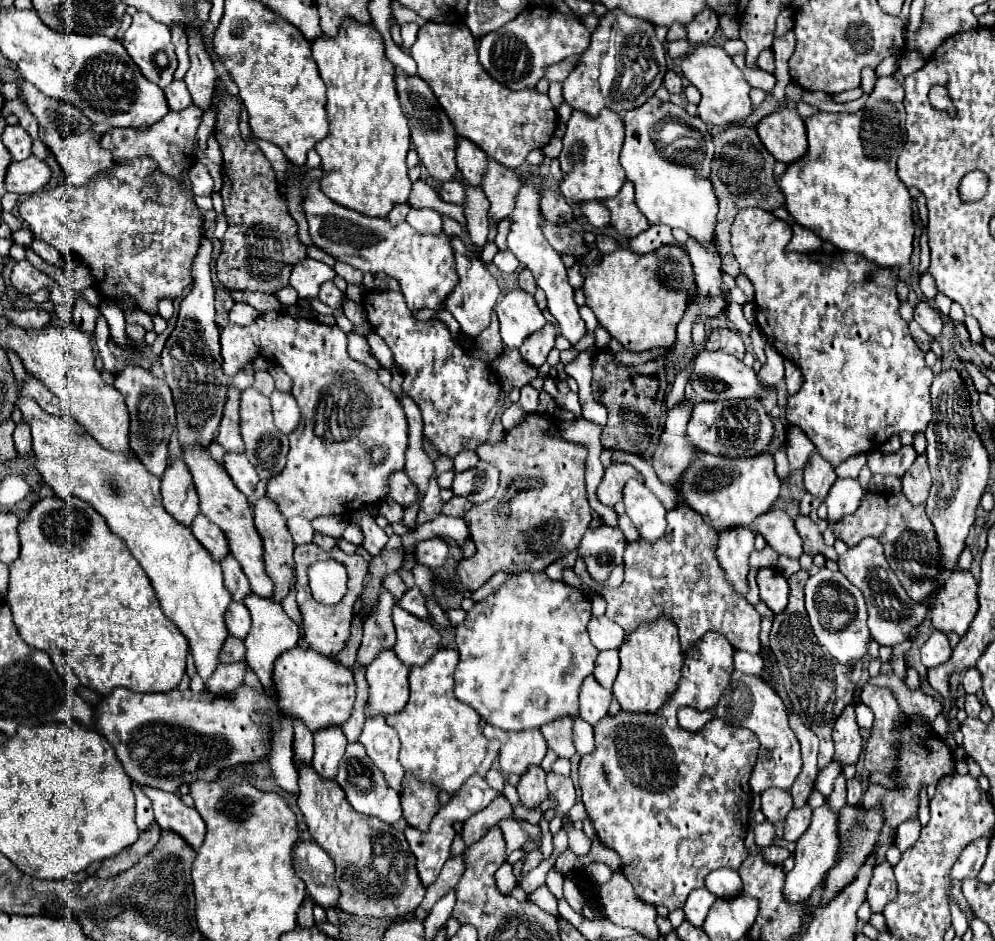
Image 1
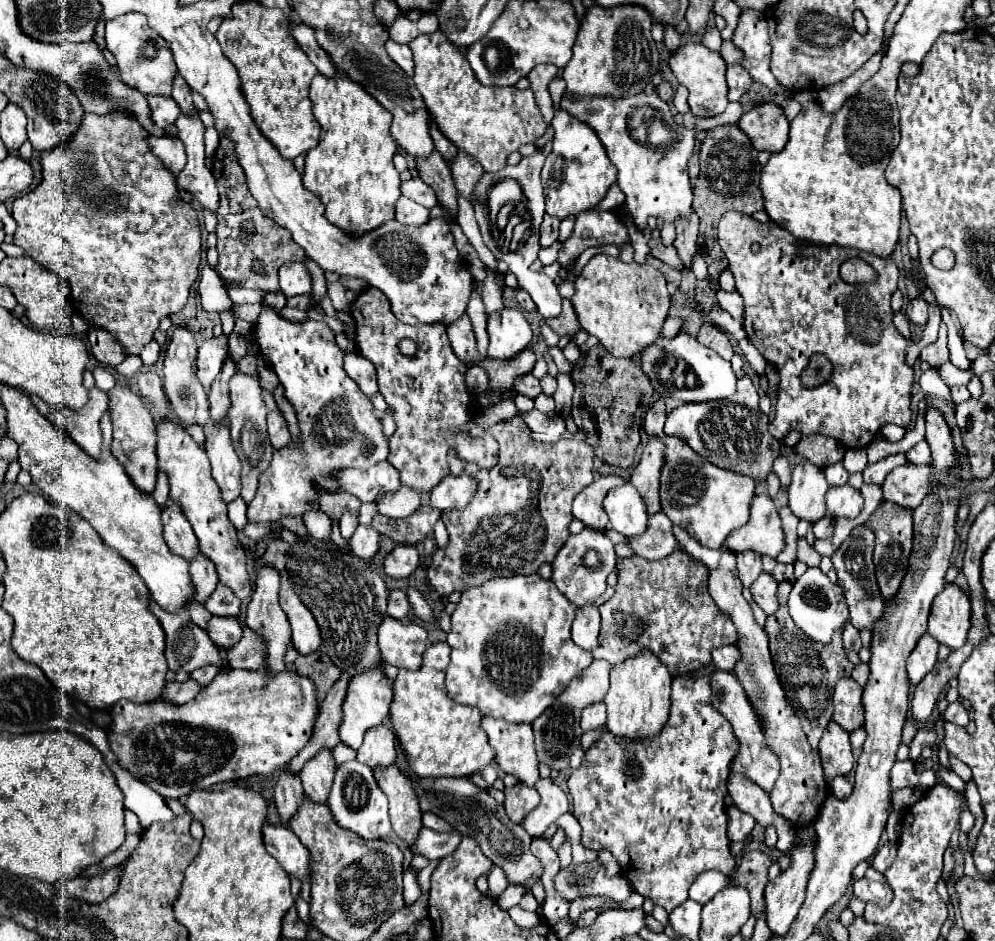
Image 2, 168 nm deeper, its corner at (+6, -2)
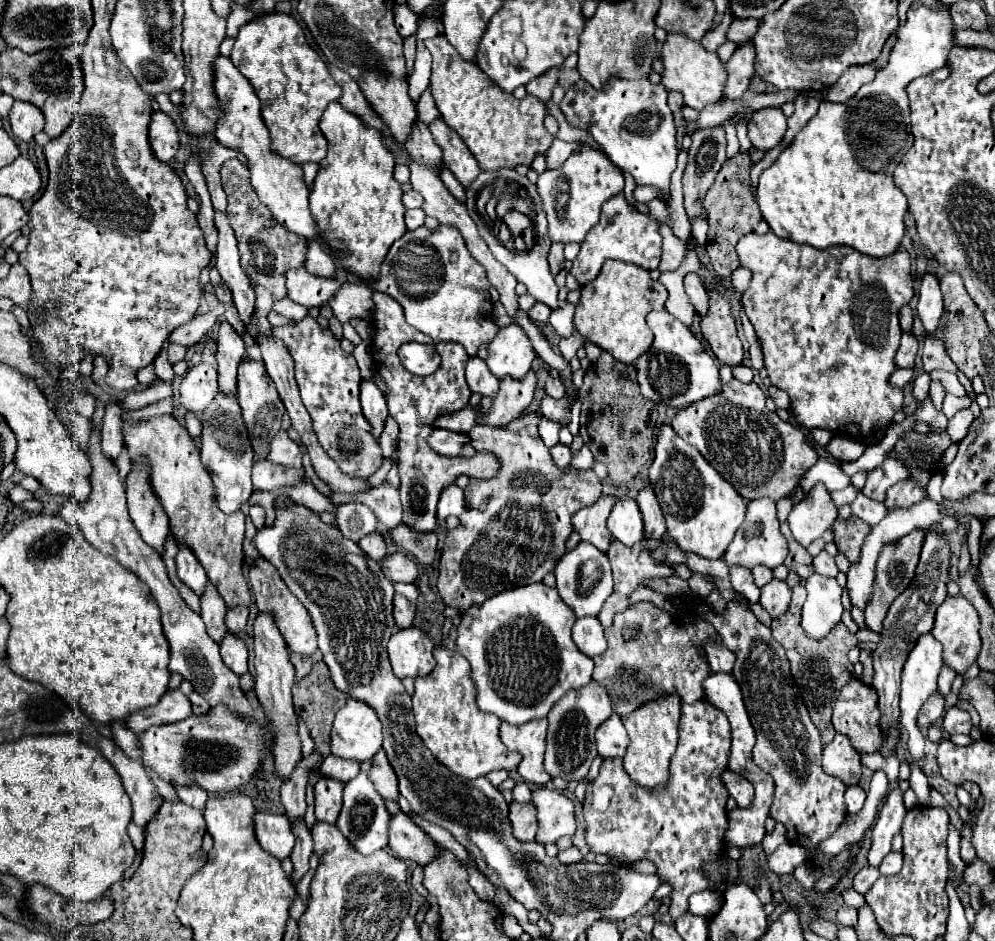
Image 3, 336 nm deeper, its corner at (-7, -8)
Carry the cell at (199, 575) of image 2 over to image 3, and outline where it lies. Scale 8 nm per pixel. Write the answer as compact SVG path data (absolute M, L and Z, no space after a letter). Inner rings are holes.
M210 582L206 588L206 596L202 596L200 600L202 600L200 616L206 624L206 632L216 644L220 644L228 632L228 628L224 624L226 604L222 604L222 600L218 600L218 592L214 592L214 588L210 588Z

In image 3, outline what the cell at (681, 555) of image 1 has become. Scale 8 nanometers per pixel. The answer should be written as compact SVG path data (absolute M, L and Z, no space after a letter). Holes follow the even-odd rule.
M638 602L634 608L620 612L604 634L608 650L602 656L592 658L592 680L606 688L614 704L612 710L622 720L646 702L668 694L680 696L682 704L702 700L702 680L710 674L710 666L706 656L700 654L700 642L716 638L716 630L698 614L688 616L682 624L676 624L668 612L656 608L652 602Z

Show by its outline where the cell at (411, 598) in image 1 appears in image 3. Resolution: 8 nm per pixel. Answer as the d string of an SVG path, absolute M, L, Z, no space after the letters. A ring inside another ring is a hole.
M394 594L394 620L398 628L410 628L414 620L414 606L400 594Z

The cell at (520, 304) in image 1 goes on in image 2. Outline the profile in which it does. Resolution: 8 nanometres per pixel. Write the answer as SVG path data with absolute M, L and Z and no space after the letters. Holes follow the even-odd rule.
M503 308L487 318L489 332L489 358L505 360L513 358L533 340L531 326L521 310Z

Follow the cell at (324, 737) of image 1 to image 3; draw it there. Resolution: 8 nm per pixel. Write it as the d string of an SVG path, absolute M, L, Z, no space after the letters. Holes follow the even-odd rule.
M324 776L318 778L318 784L314 788L314 794L316 794L314 814L320 822L326 822L326 824L336 822L342 808L342 788L344 784L338 780L324 778Z

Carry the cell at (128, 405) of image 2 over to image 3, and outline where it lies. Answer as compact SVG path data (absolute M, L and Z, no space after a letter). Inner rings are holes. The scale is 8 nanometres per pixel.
M138 460L132 464L132 472L128 474L126 498L128 498L128 512L134 522L134 528L142 536L142 540L152 546L158 554L164 554L164 542L168 536L168 520L158 504L158 498L152 496L148 486L148 472L146 460Z

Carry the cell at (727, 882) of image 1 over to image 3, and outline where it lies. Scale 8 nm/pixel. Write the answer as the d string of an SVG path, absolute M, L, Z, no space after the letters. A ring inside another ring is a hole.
M706 890L706 892L696 892L688 900L688 912L694 916L704 916L712 918L722 904L722 892L720 890Z

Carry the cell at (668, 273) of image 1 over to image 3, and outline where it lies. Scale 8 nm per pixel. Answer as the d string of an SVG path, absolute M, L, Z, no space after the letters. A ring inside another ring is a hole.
M606 260L598 278L584 284L580 290L580 302L574 312L574 328L598 348L610 352L618 362L632 364L646 348L650 348L650 330L646 326L646 314L652 310L662 310L668 298L666 288L660 282L654 282L648 270L620 262Z

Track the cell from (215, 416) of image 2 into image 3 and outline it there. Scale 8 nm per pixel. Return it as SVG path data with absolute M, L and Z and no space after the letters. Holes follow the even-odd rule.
M222 320L218 342L216 342L216 362L218 362L218 386L222 392L236 392L236 368L244 358L244 342L238 332Z

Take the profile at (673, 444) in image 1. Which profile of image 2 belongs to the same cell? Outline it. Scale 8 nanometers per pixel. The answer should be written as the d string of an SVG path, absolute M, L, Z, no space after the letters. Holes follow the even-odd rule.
M651 436L649 444L643 450L641 462L631 474L633 486L637 486L639 494L645 498L649 506L649 514L655 514L661 510L659 502L659 486L661 486L661 466L665 464L665 444L657 438Z

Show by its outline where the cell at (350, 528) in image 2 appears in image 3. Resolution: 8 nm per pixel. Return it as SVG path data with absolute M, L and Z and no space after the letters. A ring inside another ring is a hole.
M350 502L350 504L338 506L336 526L346 538L358 542L368 532L378 530L378 520L376 520L374 512L368 506L360 504L360 502Z

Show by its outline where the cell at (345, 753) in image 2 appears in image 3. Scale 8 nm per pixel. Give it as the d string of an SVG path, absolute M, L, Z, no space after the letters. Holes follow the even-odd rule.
M328 756L324 758L322 766L320 766L320 776L324 778L334 778L334 780L340 780L340 782L350 782L354 776L358 774L358 764L354 764L352 760L342 760L342 758L336 758L336 756Z

